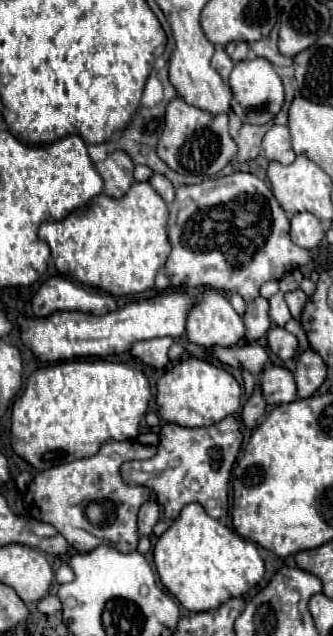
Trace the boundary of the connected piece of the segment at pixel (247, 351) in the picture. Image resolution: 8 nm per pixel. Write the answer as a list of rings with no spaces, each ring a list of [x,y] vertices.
[[[235,345],[235,347],[209,347],[213,359],[217,359],[222,365],[231,367],[239,366],[242,369],[259,373],[267,361],[267,353],[261,345]]]

